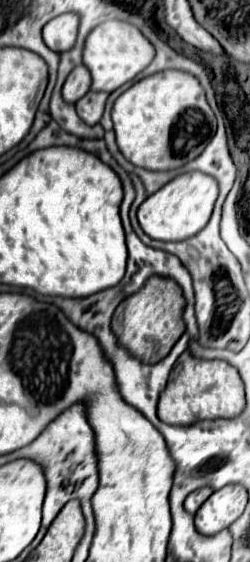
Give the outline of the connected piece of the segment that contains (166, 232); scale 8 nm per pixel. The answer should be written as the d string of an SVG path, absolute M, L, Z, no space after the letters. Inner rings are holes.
M185 172L185 174L175 176L171 182L167 182L163 188L159 188L155 194L147 196L147 200L137 210L137 218L147 236L151 236L155 240L167 240L167 242L177 240L179 242L205 228L205 224L209 222L209 216L213 212L215 200L217 200L215 178L211 178L203 172Z

